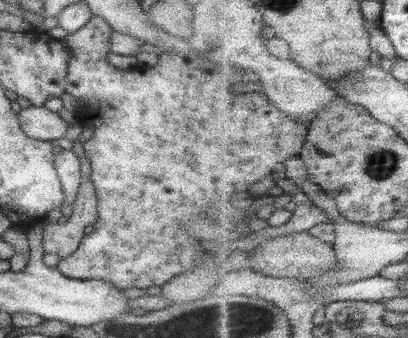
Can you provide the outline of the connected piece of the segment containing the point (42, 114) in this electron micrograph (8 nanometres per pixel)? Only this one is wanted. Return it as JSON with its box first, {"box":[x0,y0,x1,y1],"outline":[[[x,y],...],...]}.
{"box":[17,106,66,142],"outline":[[[29,106],[17,113],[20,130],[31,139],[38,139],[40,142],[61,139],[65,137],[66,124],[58,113],[48,111],[43,106]]]}

